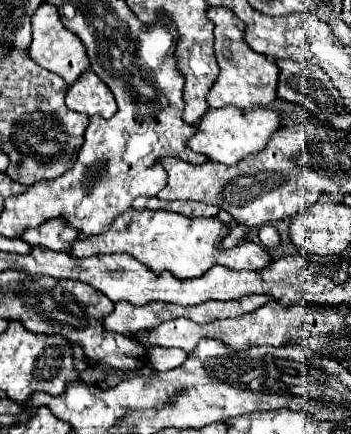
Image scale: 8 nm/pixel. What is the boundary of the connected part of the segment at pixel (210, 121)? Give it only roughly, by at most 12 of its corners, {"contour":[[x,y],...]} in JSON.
{"contour":[[274,108],[208,110],[194,152],[238,164],[282,126]]}

